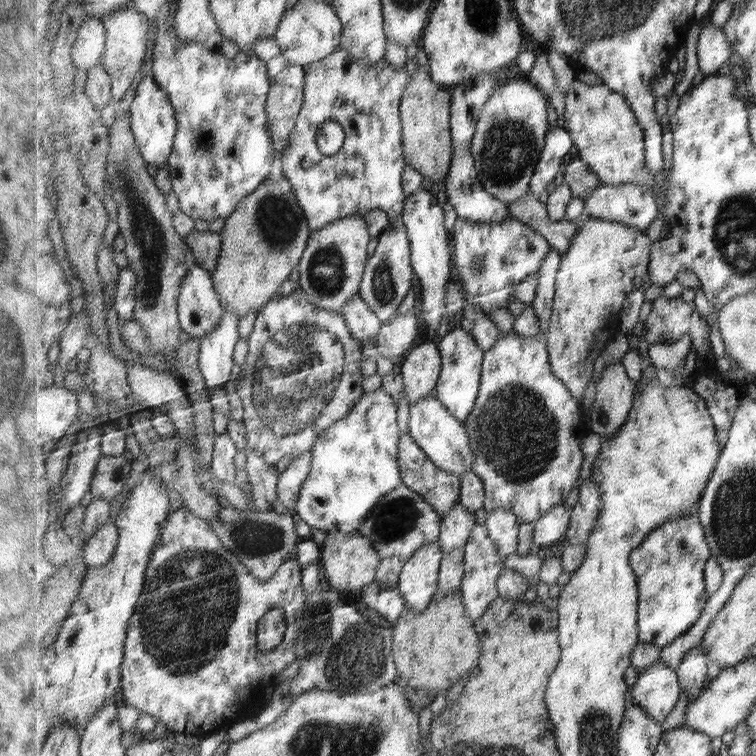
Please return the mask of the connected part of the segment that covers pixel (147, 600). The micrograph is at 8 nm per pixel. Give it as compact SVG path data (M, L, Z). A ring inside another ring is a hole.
M182 506L176 511L171 512L167 520L162 524L161 532L157 542L155 543L151 560L148 564L148 569L145 575L145 584L137 603L135 614L131 617L128 637L124 647L124 664L122 666L122 684L120 691L120 700L122 703L137 707L141 713L151 715L157 723L167 725L169 731L177 732L183 735L196 735L200 738L211 735L213 733L225 732L235 724L248 719L253 713L266 707L273 694L276 693L278 685L275 683L277 676L297 660L297 645L298 631L300 630L298 620L300 613L305 608L307 600L307 592L302 583L302 570L299 561L295 556L290 556L285 564L277 571L276 576L267 582L261 582L256 575L249 572L245 563L240 561L240 558L233 554L217 536L215 529L202 518L195 516L186 506ZM280 608L284 610L287 617L288 629L284 636L283 642L275 650L263 651L258 646L258 624L263 615L270 610Z

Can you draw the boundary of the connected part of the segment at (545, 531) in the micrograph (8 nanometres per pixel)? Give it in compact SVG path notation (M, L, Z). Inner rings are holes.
M565 503L557 504L545 514L534 526L533 544L537 546L555 547L569 528L573 507Z

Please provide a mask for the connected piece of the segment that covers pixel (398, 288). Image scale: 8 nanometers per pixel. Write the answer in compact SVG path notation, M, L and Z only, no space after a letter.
M402 218L391 221L385 233L378 240L377 250L370 255L364 272L360 295L371 307L371 311L385 323L397 315L397 308L411 292L415 271L411 262L411 242Z

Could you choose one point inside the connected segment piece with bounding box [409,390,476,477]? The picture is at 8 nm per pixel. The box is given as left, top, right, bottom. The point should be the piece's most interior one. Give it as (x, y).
(443, 437)

